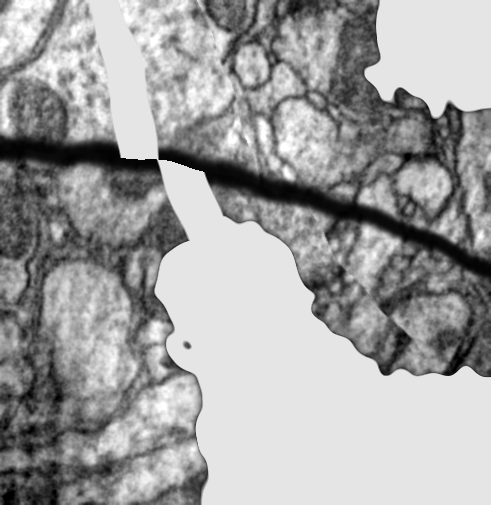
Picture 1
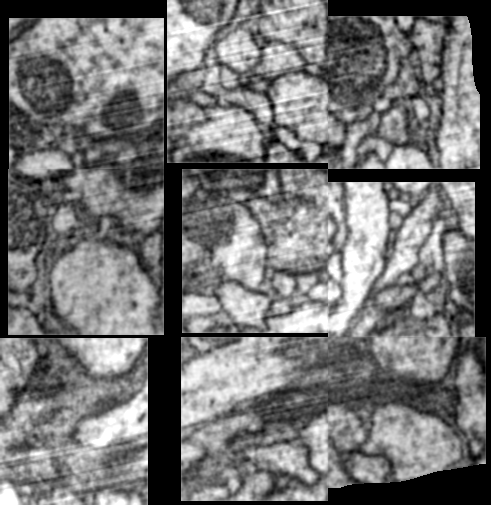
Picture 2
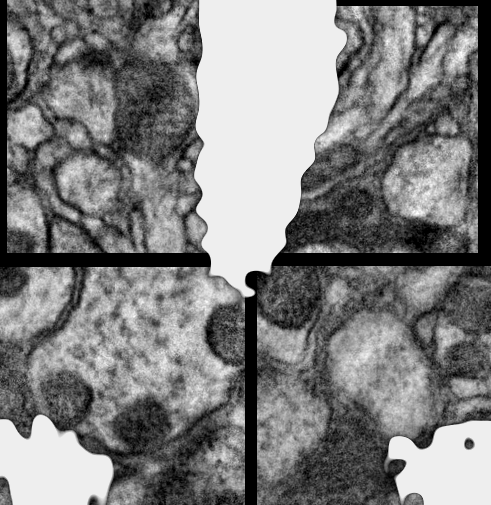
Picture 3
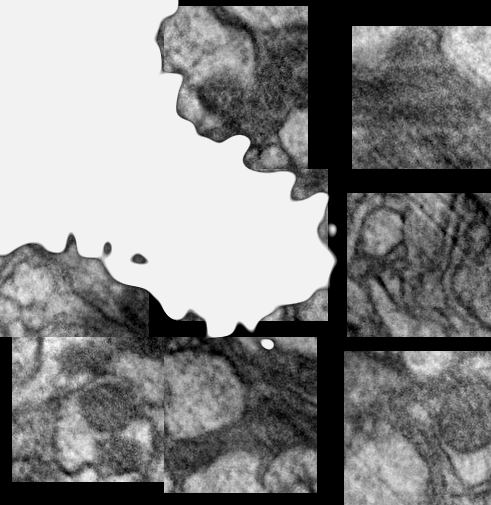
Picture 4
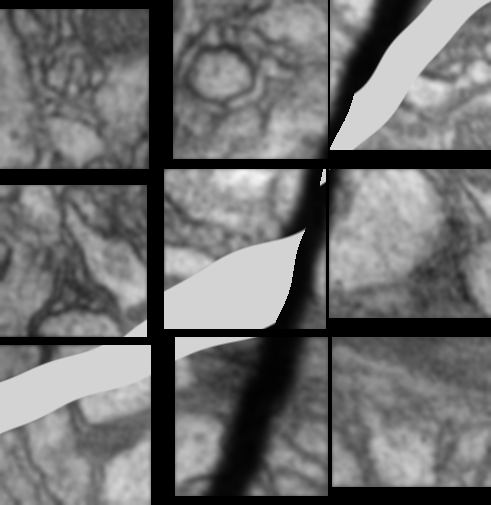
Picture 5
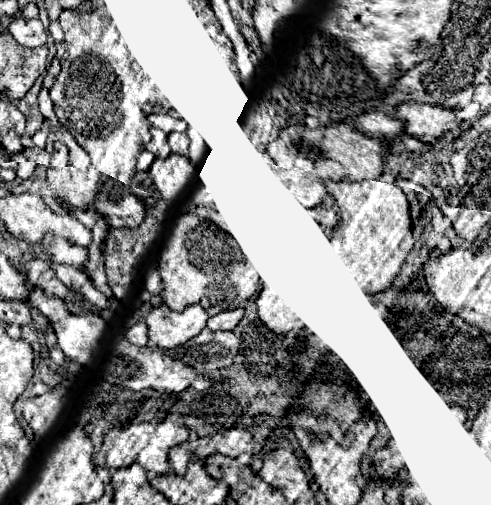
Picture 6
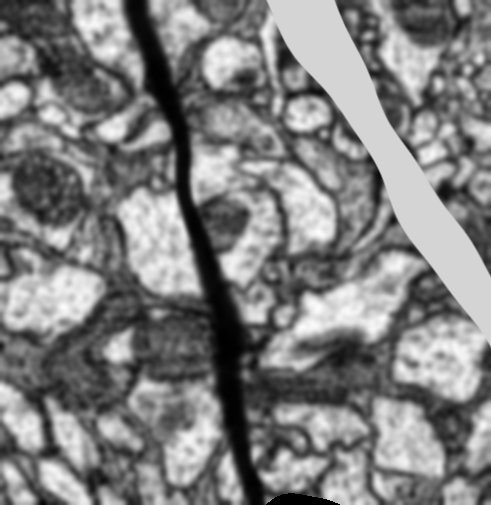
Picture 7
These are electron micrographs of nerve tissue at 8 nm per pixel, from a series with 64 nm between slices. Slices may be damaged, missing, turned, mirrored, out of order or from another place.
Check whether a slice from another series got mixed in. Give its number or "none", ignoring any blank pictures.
none

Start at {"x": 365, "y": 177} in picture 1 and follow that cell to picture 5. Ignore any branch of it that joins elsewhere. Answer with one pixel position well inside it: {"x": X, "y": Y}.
{"x": 66, "y": 111}

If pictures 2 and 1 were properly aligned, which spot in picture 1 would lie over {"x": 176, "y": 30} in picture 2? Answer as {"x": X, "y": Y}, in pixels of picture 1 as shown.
{"x": 212, "y": 65}

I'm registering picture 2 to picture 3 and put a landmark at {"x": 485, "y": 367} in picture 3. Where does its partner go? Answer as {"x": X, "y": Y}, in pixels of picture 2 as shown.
{"x": 225, "y": 282}

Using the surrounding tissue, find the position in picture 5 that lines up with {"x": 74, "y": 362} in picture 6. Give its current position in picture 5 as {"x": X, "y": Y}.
{"x": 92, "y": 280}

